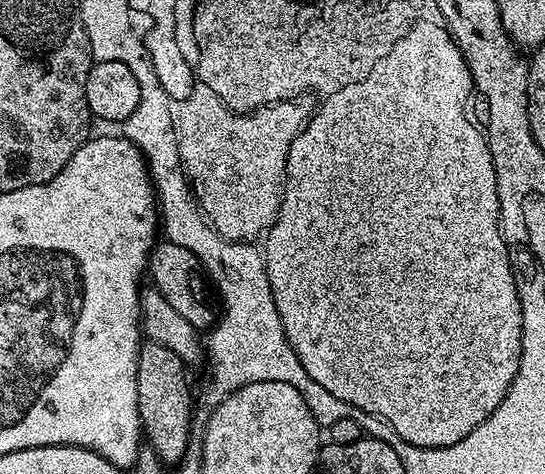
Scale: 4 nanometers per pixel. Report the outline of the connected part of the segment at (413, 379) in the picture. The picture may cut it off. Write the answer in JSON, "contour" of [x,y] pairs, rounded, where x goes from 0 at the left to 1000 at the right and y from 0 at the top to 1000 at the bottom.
{"contour":[[[771,55],[739,95],[727,99],[727,131],[730,177],[719,181],[719,198],[708,194],[712,219],[697,219],[708,228],[690,232],[686,249],[664,249],[668,241],[657,241],[657,232],[646,232],[653,236],[650,249],[631,249],[624,241],[628,232],[613,228],[609,207],[609,215],[587,232],[587,249],[565,266],[565,283],[536,308],[536,325],[521,357],[514,445],[481,511],[484,563],[525,717],[532,734],[539,734],[569,802],[591,810],[606,835],[620,835],[620,844],[635,844],[635,852],[650,852],[650,861],[699,882],[738,920],[738,928],[774,945],[811,945],[840,937],[840,928],[862,920],[870,903],[894,888],[906,861],[921,852],[928,827],[936,827],[958,751],[958,641],[939,580],[939,551],[917,496],[914,388],[895,293],[890,276],[883,268],[879,274],[859,251],[862,167],[859,137],[840,93],[822,65],[798,55]]]}

